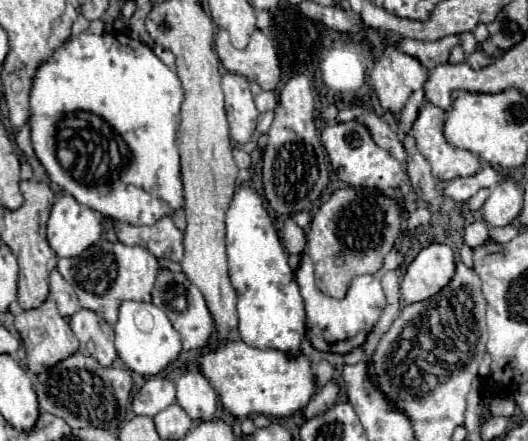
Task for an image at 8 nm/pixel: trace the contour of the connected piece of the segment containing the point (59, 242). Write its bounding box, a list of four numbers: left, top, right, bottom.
[48,195,102,257]

